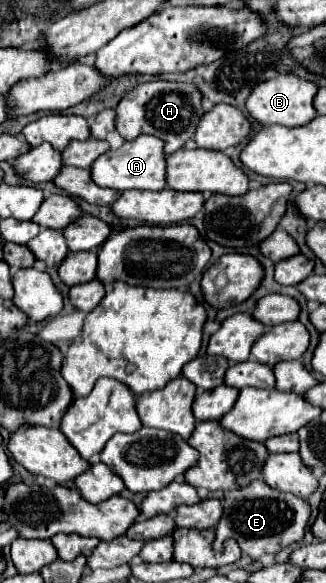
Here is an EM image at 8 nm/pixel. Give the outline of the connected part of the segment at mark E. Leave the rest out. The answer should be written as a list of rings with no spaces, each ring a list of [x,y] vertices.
[[[256,479],[246,487],[224,493],[222,517],[214,529],[216,539],[212,547],[216,551],[222,551],[224,547],[222,543],[226,539],[234,539],[240,545],[242,553],[254,561],[260,559],[264,553],[276,555],[282,547],[288,547],[304,537],[304,527],[308,523],[308,517],[310,517],[308,501],[292,493],[280,493],[276,489],[270,489],[262,479]]]

